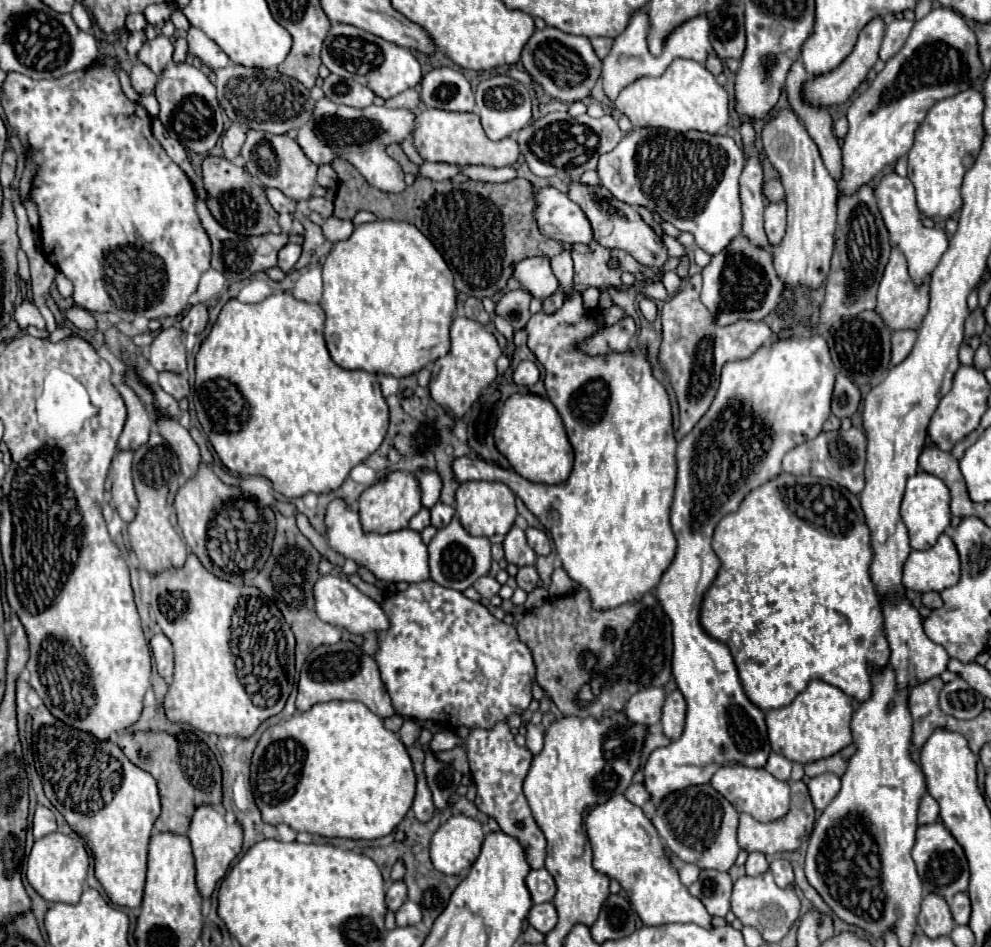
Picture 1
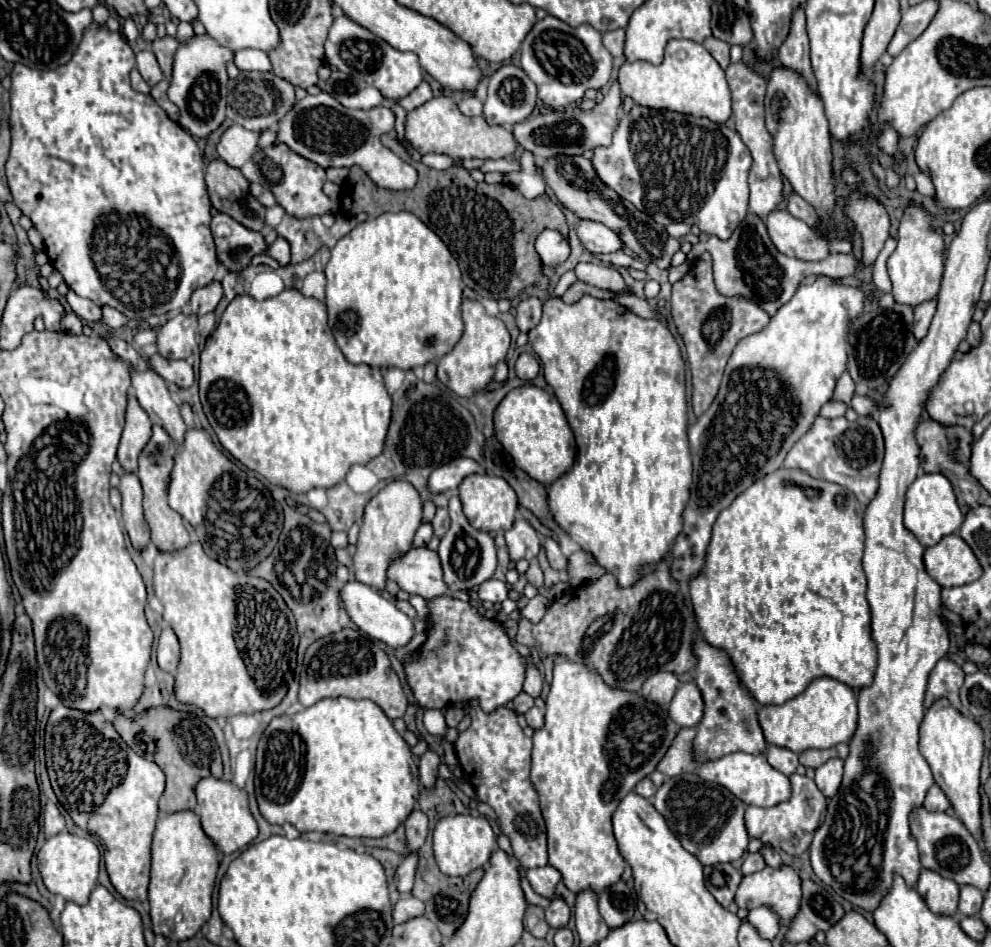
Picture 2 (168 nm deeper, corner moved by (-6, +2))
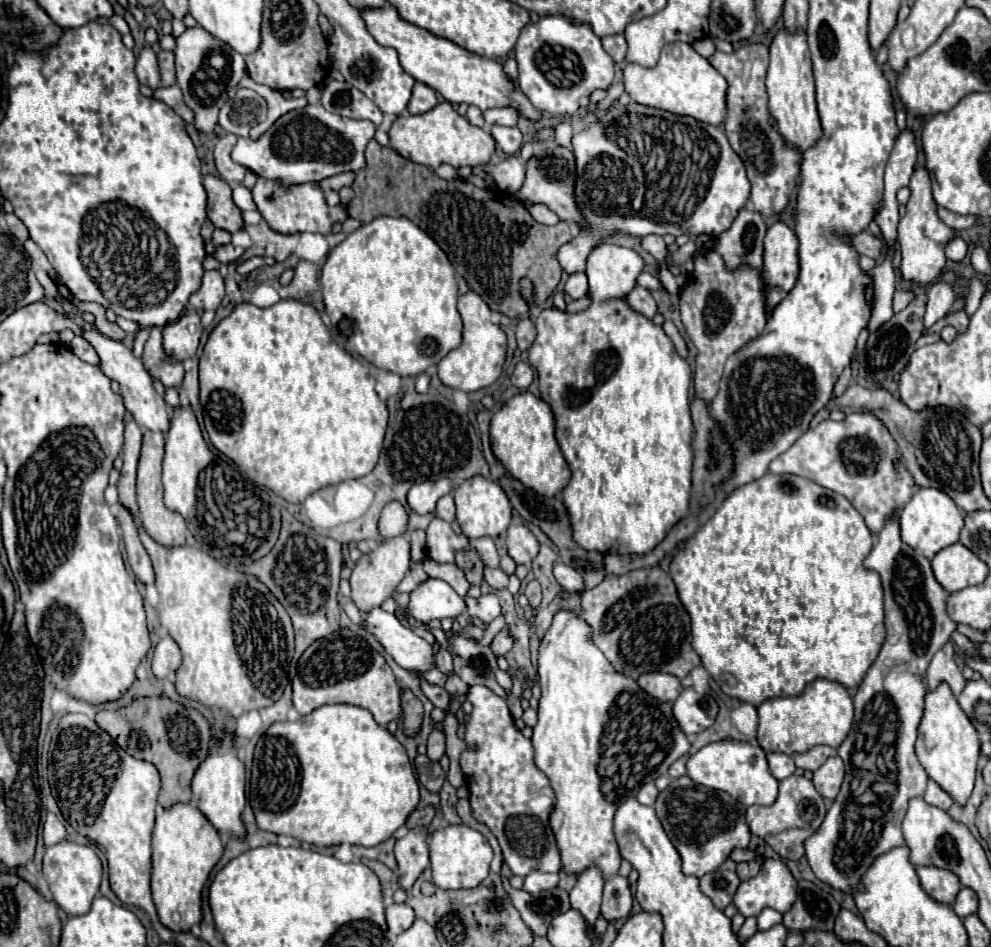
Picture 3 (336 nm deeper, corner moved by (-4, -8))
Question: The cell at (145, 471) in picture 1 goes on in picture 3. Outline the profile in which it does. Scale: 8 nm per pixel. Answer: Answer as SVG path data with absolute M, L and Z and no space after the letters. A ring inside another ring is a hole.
M144 431L142 441L142 455L138 463L138 513L144 531L164 547L180 547L186 543L186 523L182 515L168 511L162 501L162 459L164 459L164 435L158 431Z

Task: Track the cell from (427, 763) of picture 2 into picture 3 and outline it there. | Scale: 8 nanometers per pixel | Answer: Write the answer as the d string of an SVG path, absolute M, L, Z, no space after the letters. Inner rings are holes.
M434 729L430 733L430 737L428 737L428 751L426 751L426 755L428 755L430 761L440 761L444 751L446 751L444 733L442 733L442 729Z

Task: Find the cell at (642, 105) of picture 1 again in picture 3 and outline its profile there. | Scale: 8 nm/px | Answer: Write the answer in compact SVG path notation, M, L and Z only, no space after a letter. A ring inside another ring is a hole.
M676 41L668 43L662 49L660 61L654 69L640 67L636 63L628 63L624 69L624 87L632 101L656 109L670 111L674 115L694 117L700 123L708 123L720 127L726 119L726 79L710 65L708 59L698 55L692 45Z

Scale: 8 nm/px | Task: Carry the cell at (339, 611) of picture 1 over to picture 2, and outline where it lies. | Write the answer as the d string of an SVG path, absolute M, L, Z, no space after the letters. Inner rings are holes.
M352 579L344 585L344 589L340 591L340 597L342 597L342 603L344 603L350 619L358 625L358 629L368 633L370 637L386 643L388 647L392 647L392 649L404 647L414 637L414 621L406 613L402 613L392 601L384 599L378 591L374 591L372 587Z

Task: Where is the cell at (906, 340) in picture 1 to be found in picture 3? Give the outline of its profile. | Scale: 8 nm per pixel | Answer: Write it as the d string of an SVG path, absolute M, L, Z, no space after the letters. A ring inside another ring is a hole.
M942 281L934 283L934 285L926 291L926 295L928 295L928 303L926 303L926 313L924 313L924 333L926 333L936 321L940 321L940 319L946 317L950 305L952 305L954 299L956 299L952 287L950 287L948 283L942 283Z

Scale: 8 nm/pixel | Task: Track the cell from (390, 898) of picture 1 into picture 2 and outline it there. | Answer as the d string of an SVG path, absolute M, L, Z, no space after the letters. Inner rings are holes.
M410 851L396 869L396 887L400 893L410 893L414 885L414 873L418 867L418 853Z

